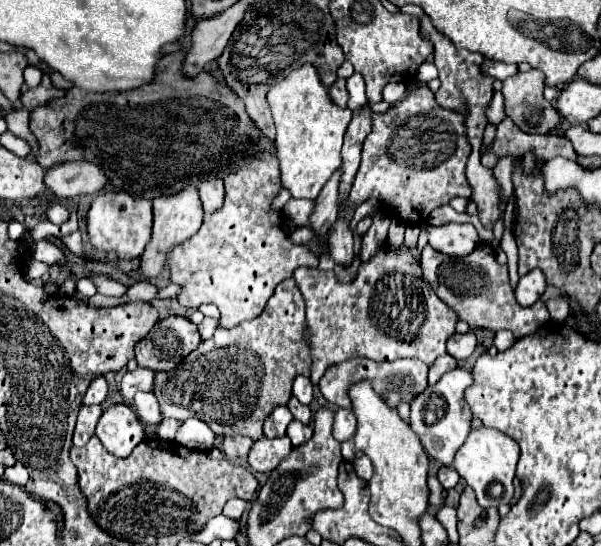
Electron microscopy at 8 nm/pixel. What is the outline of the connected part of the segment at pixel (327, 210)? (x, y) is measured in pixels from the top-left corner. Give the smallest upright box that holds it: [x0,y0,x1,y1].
[311,169,343,239]

